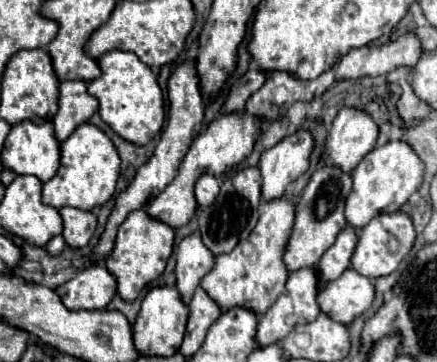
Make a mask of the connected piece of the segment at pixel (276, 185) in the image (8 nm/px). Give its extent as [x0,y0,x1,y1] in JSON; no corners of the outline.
[259,130,313,202]

